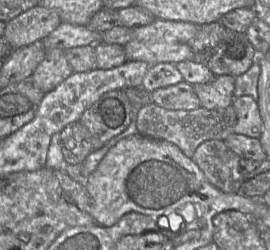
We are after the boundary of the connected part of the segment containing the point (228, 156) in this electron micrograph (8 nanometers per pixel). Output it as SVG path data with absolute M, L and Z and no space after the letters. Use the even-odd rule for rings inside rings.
M209 140L198 146L192 161L214 187L224 193L238 193L244 176L239 172L240 157L224 141Z

